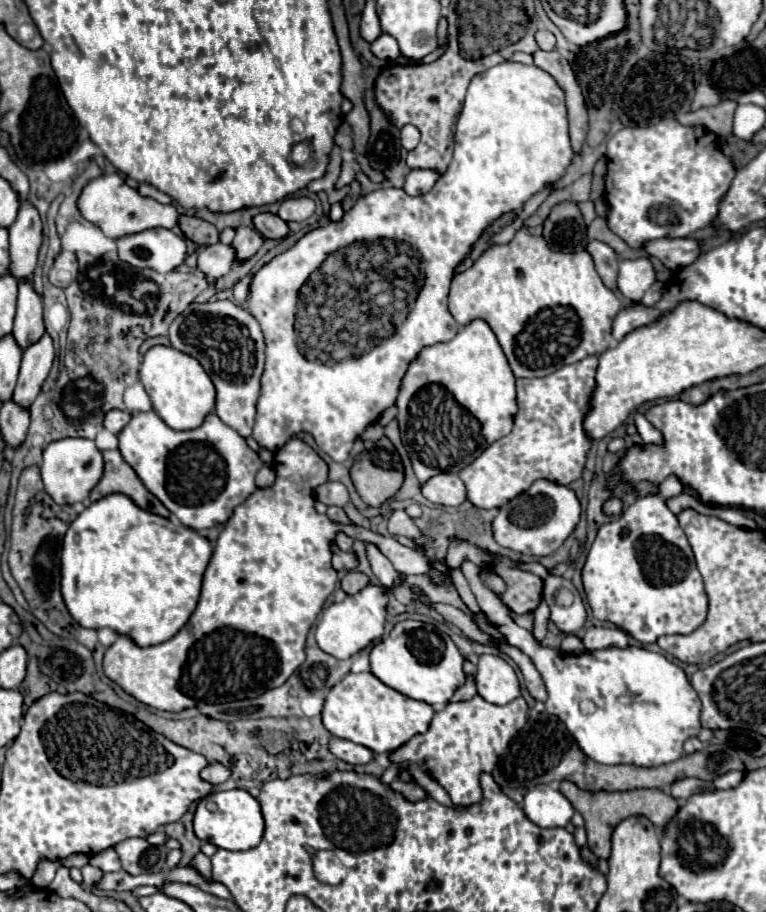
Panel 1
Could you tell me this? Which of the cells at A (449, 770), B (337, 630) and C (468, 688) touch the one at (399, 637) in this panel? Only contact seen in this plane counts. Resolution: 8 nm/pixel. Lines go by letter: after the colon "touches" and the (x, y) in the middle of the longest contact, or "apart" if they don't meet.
A: touches (443, 706)
B: touches (379, 638)
C: touches (458, 687)

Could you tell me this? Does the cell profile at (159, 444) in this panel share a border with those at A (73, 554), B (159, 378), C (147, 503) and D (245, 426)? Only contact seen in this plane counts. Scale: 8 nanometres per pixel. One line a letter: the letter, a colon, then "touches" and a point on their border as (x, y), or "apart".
A: touches (188, 527)
B: touches (176, 429)
C: touches (143, 483)
D: touches (228, 425)

